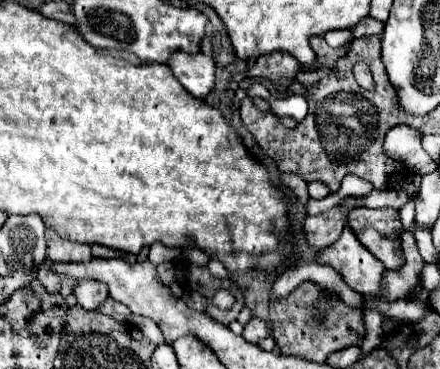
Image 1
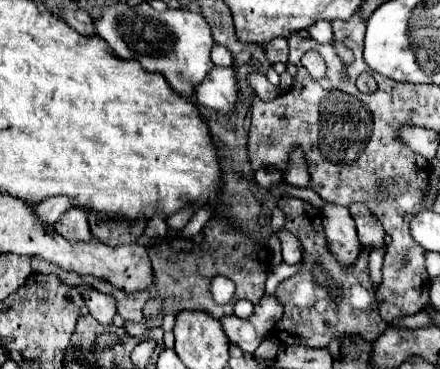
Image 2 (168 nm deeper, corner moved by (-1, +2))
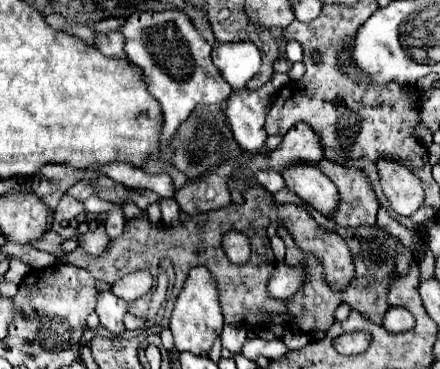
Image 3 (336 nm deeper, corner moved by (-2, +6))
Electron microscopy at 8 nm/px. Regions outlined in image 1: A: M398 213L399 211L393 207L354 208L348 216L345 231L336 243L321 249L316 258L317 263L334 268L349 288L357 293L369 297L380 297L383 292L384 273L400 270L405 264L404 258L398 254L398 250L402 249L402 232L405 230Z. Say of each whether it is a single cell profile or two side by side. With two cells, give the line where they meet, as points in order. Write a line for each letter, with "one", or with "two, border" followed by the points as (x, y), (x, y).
A: two, border (348, 226), (348, 229), (354, 236), (387, 270)

